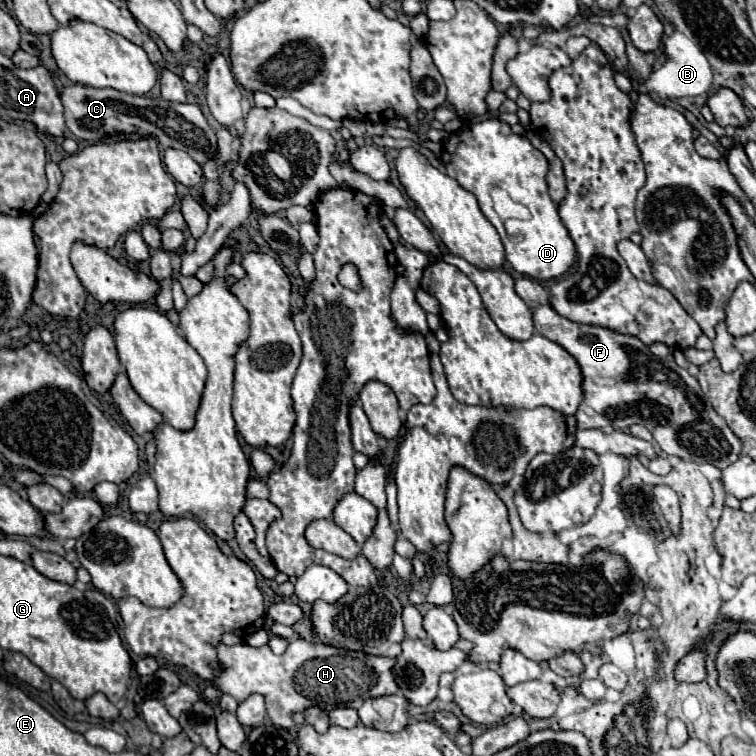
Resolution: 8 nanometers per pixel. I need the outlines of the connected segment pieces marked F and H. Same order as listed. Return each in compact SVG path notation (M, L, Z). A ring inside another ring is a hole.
M548 304L534 306L532 320L540 336L566 348L582 368L584 398L574 414L578 430L604 426L626 430L632 424L642 424L666 454L692 462L708 462L720 470L738 460L742 442L728 428L726 420L716 414L710 400L702 394L698 380L676 362L656 358L636 336L618 334L602 326L576 324L556 314Z
M294 640L288 650L276 656L270 646L252 648L248 644L226 646L218 644L218 660L222 672L218 676L218 690L230 694L236 702L244 702L250 694L262 694L266 700L266 712L274 726L294 728L294 714L304 712L310 706L318 706L326 712L348 706L360 708L364 700L378 698L386 694L396 694L398 684L394 684L394 658L366 656L364 652L346 652L344 648L334 648L322 642ZM302 668L302 684L296 682L296 674Z

